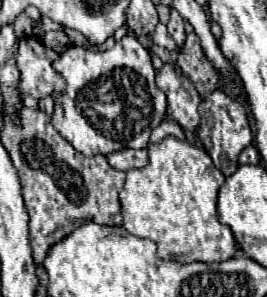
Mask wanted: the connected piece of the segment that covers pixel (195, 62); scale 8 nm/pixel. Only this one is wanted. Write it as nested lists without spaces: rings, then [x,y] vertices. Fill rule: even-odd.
[[[194,32],[188,34],[188,38],[186,38],[184,46],[180,48],[180,52],[170,52],[170,50],[154,46],[152,54],[156,54],[162,62],[178,64],[182,68],[182,72],[196,84],[196,90],[200,92],[202,98],[218,88],[220,74],[206,60],[206,56],[200,48],[200,40]]]

